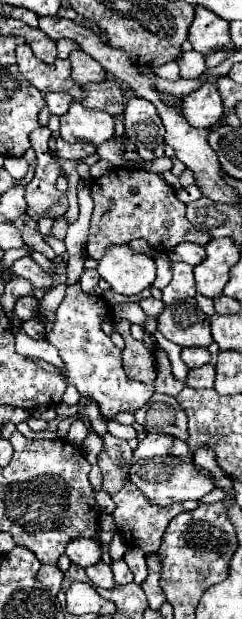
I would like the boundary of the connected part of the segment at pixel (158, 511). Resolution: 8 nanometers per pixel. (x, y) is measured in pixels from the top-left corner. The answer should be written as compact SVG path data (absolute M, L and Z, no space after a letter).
M125 479L123 487L121 487L117 493L111 493L111 499L113 499L113 503L115 503L115 509L113 509L111 517L113 517L113 523L115 523L115 527L119 529L121 537L125 539L127 547L139 547L139 549L143 549L145 553L155 553L155 551L159 549L161 537L163 537L169 521L171 521L175 515L179 515L179 513L183 513L183 511L193 511L193 509L199 507L199 501L181 501L181 503L167 505L167 507L157 507L157 505L149 503L149 501L143 497L143 493L141 493L129 479Z

